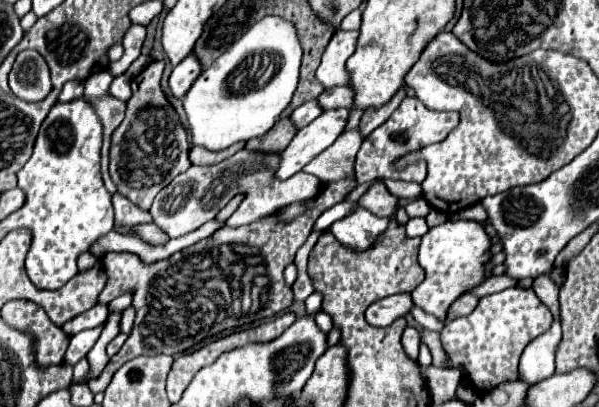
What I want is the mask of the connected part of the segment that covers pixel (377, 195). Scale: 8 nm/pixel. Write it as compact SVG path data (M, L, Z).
M377 182L377 184L371 186L371 190L365 196L361 196L359 204L363 208L371 210L377 216L393 218L395 212L397 212L397 208L399 208L399 198L393 196L381 182Z

